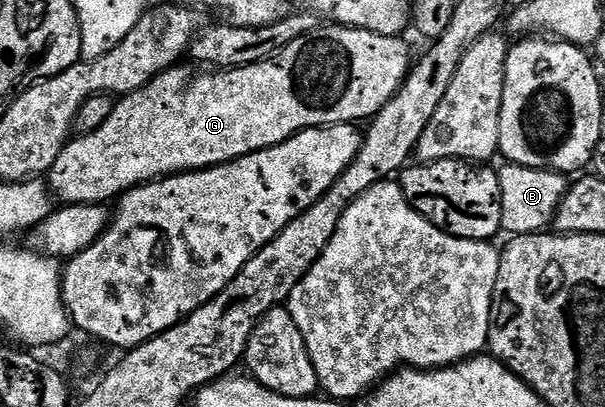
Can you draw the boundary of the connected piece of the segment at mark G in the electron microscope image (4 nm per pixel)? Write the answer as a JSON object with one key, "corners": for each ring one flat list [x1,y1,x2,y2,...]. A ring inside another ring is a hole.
{"corners":[[324,25,321,31,309,30,299,35,290,45,286,45,276,55,269,59,263,59,260,63,246,65,245,67,234,67,231,69,216,69,212,75,196,75,192,79,192,71,185,65,177,65,160,75,153,75,148,83,134,93,123,96,115,104,113,112,108,120,104,121,101,128,88,134,77,134,69,138,68,144,58,153,58,161,50,168,46,176,46,182,55,198,61,204,71,205,74,203,103,203,107,204,108,199,115,200,132,191,136,187,142,187,145,183,157,182,161,177,170,175,182,175,186,171,202,171,206,167,219,167,222,163,233,163,235,159,246,157,255,151,265,151,290,137,294,137,299,131,305,131,311,127,329,127,335,123,356,123,371,120,383,107,396,96,396,91,402,86,408,77,409,70,414,62,414,55,408,52,408,47,403,38,394,35,379,35,370,33,366,29,354,29,353,27,338,27,335,25]]}

